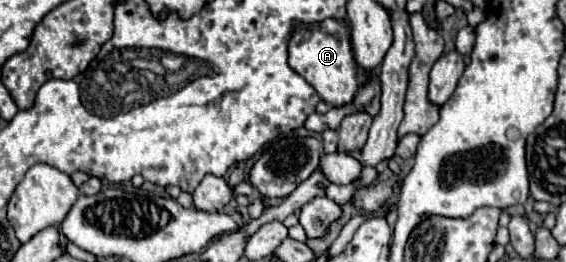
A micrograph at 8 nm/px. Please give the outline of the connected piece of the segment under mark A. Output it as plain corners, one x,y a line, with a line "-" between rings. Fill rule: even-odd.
327,20
327,32
313,26
299,26
289,40
289,66
299,72
321,96
323,102
331,106
347,106
357,94
357,64
351,50
349,26
339,20

